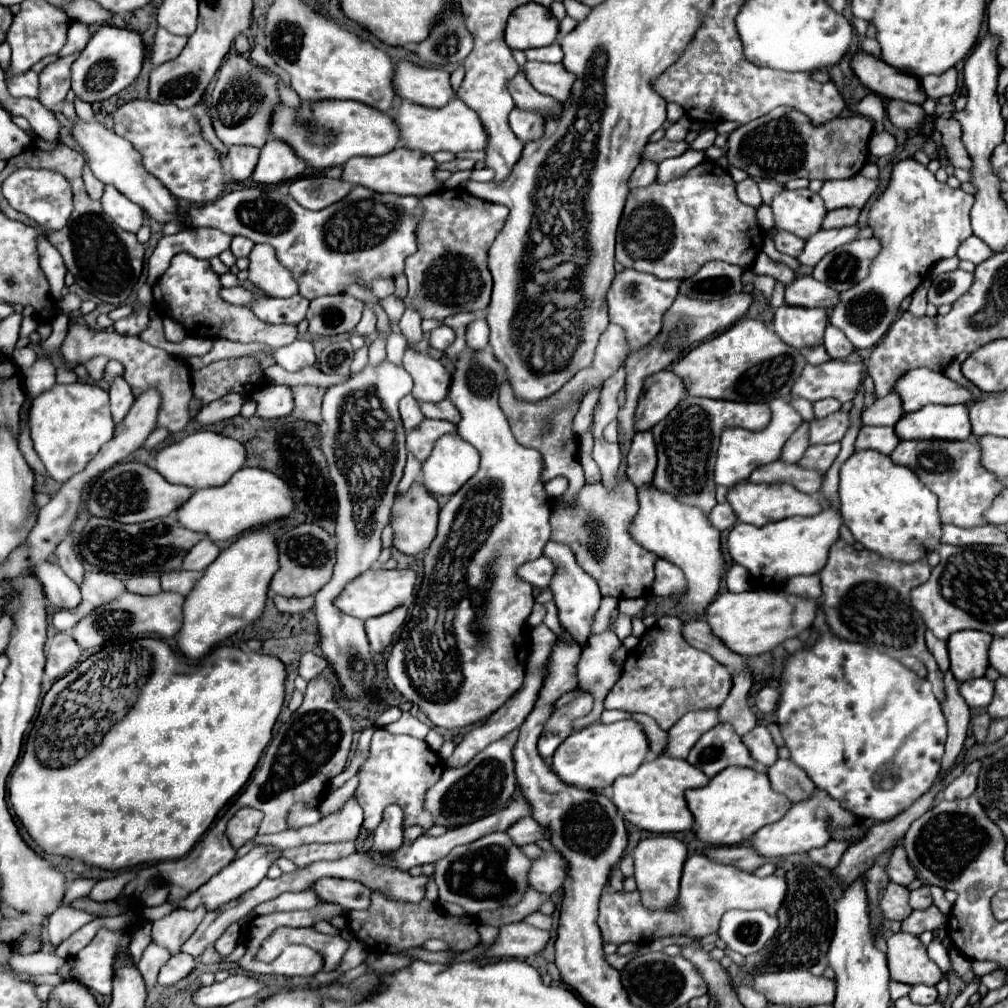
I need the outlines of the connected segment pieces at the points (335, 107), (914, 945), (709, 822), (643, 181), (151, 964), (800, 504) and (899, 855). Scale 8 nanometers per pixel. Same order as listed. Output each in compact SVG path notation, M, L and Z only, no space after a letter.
M302 101L298 109L288 107L284 103L276 105L276 113L272 113L272 139L282 139L292 147L292 151L312 169L328 169L336 165L344 165L350 157L356 155L384 155L390 153L398 143L398 129L394 125L394 119L388 113L382 113L378 109L372 109L370 105L360 105L358 101Z
M894 933L888 937L888 969L890 979L908 983L908 985L936 985L944 973L936 963L930 961L926 947L918 937L910 933Z
M732 767L720 771L710 779L706 787L686 791L688 807L696 819L696 835L706 845L740 845L746 843L752 833L768 823L780 821L792 807L790 799L776 793L770 787L768 775L754 767Z
M642 161L642 163L634 169L634 173L630 175L628 187L634 189L634 187L648 187L648 185L652 185L652 181L656 181L656 169L658 169L656 163Z
M150 943L144 953L142 953L142 959L138 963L138 969L146 981L146 987L154 987L156 985L156 977L158 977L158 971L160 967L170 959L170 953L168 949L156 945L156 943Z
M738 483L734 485L728 495L726 495L728 503L732 505L738 523L750 523L756 527L764 527L766 523L772 521L780 521L784 517L792 517L792 515L816 515L820 511L820 503L816 497L800 493L798 489L794 489L788 483Z
M902 845L892 851L892 857L888 861L888 877L898 885L908 885L916 877L914 869L910 867L910 863L906 859L906 853L904 853Z

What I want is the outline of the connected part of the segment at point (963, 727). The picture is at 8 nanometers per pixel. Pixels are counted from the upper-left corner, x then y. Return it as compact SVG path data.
M950 671L944 673L944 687L946 687L946 697L942 701L942 711L948 721L948 741L946 741L946 753L942 757L942 771L948 771L958 755L962 753L964 739L968 733L968 723L970 723L970 709L966 701L958 693L958 681Z

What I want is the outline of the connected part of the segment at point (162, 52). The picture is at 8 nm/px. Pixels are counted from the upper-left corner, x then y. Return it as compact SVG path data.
M158 27L158 33L156 33L156 41L154 41L154 47L152 47L152 63L154 65L162 65L170 59L176 59L182 49L186 45L186 39L184 37L176 37L172 33L168 33L166 29Z

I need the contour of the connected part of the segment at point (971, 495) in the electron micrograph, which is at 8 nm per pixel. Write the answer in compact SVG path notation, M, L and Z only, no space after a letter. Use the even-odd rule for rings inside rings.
M944 439L900 441L898 447L890 453L890 457L894 463L912 469L918 475L918 479L932 493L938 495L938 513L940 513L942 523L958 525L964 529L970 529L976 525L986 525L984 511L992 505L996 495L1000 495L1004 489L1004 485L1000 485L996 475L990 473L988 469L984 469L984 465L980 463L982 449L976 439L966 439L966 441L944 441Z

